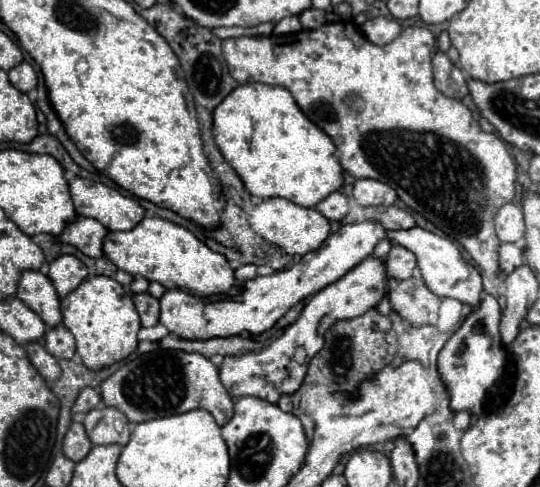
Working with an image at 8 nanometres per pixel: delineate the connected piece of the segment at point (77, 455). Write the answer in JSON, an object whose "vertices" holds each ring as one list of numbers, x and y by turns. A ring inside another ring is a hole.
{"vertices":[[72,423,66,437,64,437,64,443,62,443,62,451,68,459,72,459,74,463,82,461,92,449,92,443,84,431,84,425,82,423]]}

